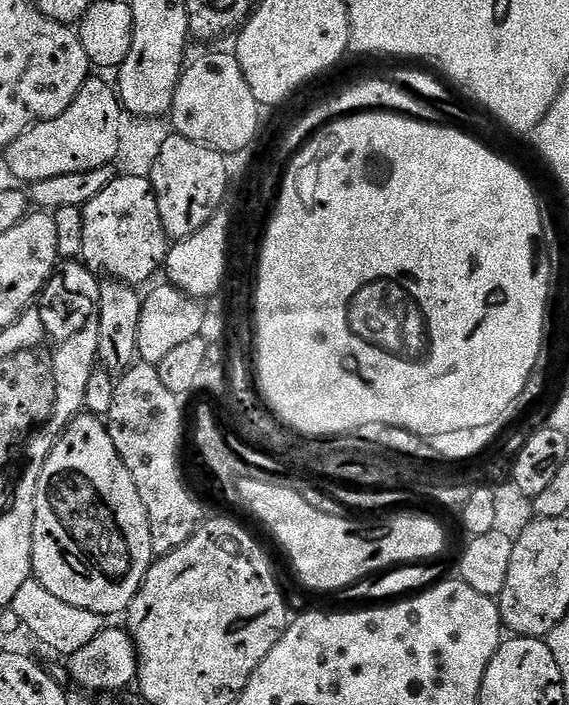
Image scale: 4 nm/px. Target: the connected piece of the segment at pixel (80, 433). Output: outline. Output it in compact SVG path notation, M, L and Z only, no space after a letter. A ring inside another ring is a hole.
M81 414L69 422L60 441L50 450L46 458L46 466L42 466L42 474L38 478L36 491L36 513L34 514L34 530L32 531L32 575L41 584L54 594L54 598L62 598L62 602L70 602L70 606L78 606L82 610L94 610L94 614L111 618L127 613L130 602L138 594L142 582L146 578L149 568L154 563L152 551L152 531L150 518L146 514L146 506L142 502L142 494L138 494L138 486L134 486L134 478L130 478L130 470L122 462L118 450L114 450L114 442L110 442L107 423L99 416Z

